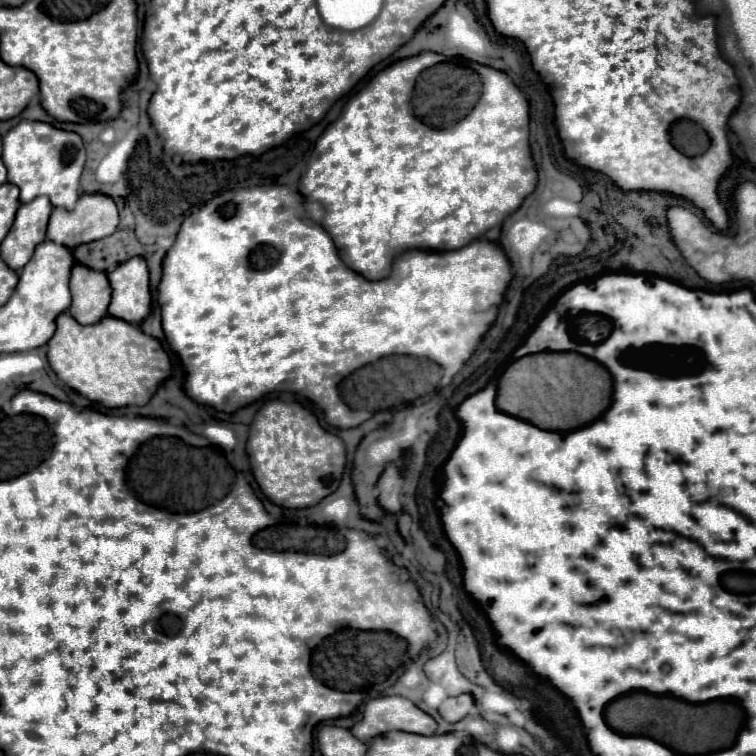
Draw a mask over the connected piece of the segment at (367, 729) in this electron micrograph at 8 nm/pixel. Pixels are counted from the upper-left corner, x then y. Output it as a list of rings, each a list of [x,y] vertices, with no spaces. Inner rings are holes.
[[[376,697],[366,701],[362,719],[350,729],[360,741],[370,741],[386,731],[432,735],[436,721],[404,697]]]

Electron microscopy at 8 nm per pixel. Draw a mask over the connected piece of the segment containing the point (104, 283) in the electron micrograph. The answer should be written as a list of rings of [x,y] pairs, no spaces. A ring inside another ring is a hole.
[[[76,263],[70,271],[70,293],[72,303],[68,313],[80,323],[90,325],[98,323],[108,315],[110,303],[110,283],[106,273],[94,271],[86,265]]]

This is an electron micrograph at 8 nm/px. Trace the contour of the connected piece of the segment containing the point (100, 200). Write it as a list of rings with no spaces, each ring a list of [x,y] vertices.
[[[80,195],[78,203],[72,211],[66,211],[62,207],[52,211],[50,221],[48,221],[48,229],[46,229],[46,239],[60,243],[68,249],[74,249],[78,245],[98,241],[102,237],[112,235],[116,231],[116,227],[118,227],[118,209],[110,197],[106,197],[106,195]]]

